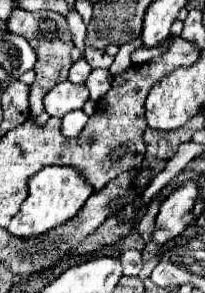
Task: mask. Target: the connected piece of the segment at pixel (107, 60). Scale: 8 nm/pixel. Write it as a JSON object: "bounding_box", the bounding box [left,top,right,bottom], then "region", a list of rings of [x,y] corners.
{"bounding_box":[84,46,114,68],"region":[[[86,46],[86,50],[84,50],[84,58],[86,58],[86,62],[92,66],[92,68],[110,68],[110,64],[114,62],[114,58],[112,56],[108,56],[104,50],[92,50],[92,48],[88,48]]]}

